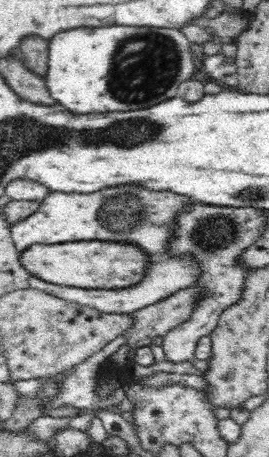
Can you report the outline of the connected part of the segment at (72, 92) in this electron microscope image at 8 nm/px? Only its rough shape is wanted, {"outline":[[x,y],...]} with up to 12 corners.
{"outline":[[75,28],[46,87],[75,114],[144,110],[192,78],[168,28]]}

